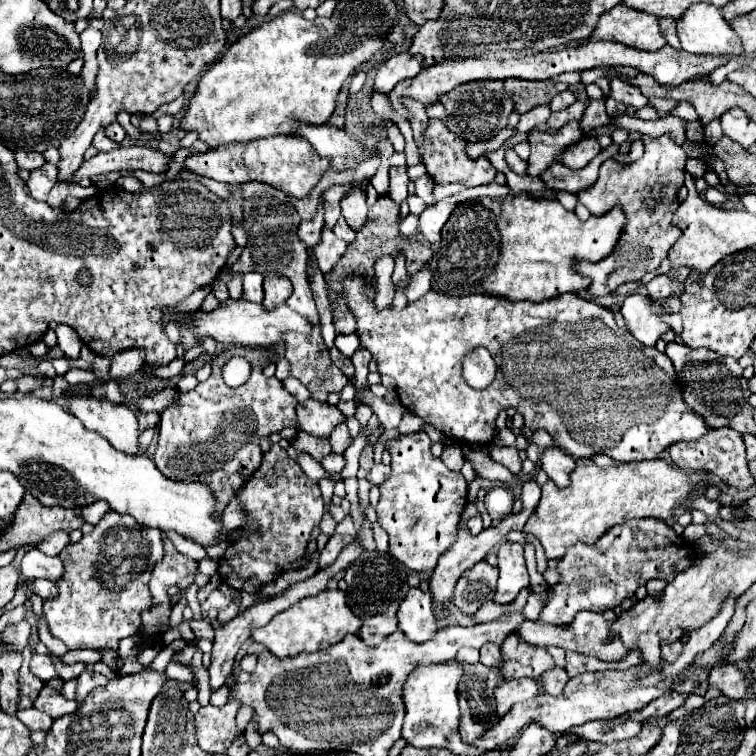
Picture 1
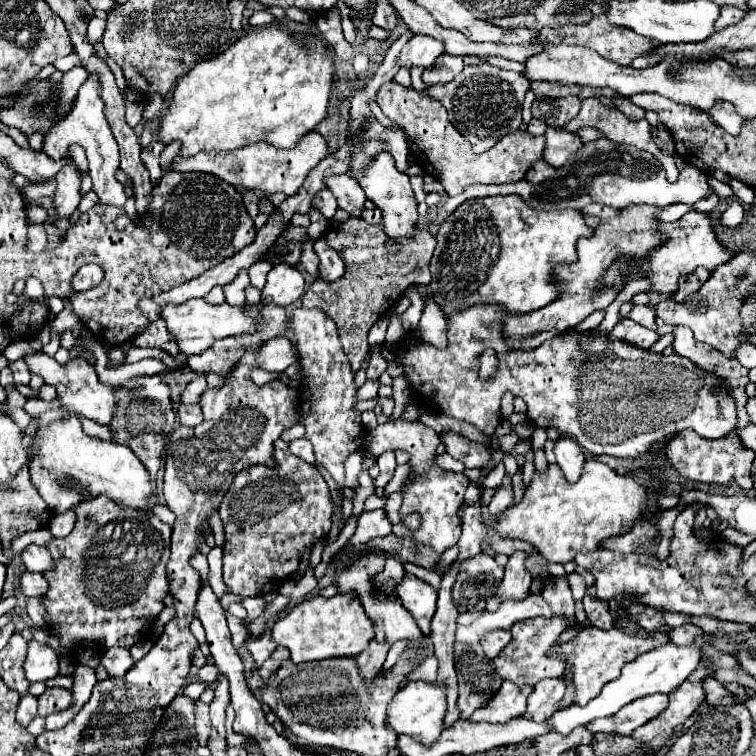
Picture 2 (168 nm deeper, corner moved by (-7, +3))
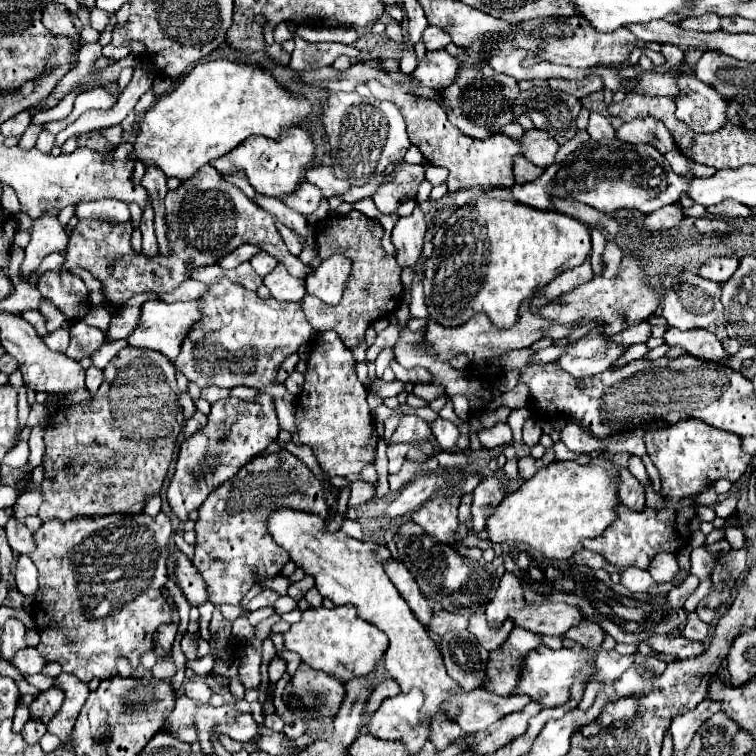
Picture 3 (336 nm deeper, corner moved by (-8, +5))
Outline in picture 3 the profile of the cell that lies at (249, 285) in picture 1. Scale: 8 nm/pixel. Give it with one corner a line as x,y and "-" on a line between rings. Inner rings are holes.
258,251
258,253
250,259
250,263
252,263
254,271
256,271
260,277
268,275
268,273
278,265
278,261
276,261
272,255
268,255
266,251

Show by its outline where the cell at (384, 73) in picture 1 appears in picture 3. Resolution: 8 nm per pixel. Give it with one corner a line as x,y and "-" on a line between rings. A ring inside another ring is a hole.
432,25
426,27
426,31
422,33
422,39
428,51
438,51
438,49
444,49
448,43
452,43
452,37
448,35
448,31
440,31
438,27
432,27

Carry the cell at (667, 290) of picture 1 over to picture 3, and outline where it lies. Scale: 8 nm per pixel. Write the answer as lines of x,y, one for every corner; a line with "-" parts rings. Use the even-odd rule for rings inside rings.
712,257
708,259
702,269
700,269
700,275
710,279
710,281
716,281
716,283
724,283
728,281
734,271
738,269
740,265
740,259
738,257

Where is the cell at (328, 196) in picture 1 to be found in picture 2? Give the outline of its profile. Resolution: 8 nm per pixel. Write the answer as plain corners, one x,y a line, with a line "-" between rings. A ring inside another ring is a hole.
321,189
321,191
317,193
317,197
313,199
313,207
317,207
317,209
323,213
323,217
333,219
333,215
335,215
335,211
337,211
335,195
331,195
329,189

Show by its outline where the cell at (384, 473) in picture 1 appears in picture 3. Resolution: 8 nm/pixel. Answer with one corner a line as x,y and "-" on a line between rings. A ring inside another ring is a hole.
388,445
388,467
390,467
390,473
398,473
402,463
404,463
404,457
408,453
412,445

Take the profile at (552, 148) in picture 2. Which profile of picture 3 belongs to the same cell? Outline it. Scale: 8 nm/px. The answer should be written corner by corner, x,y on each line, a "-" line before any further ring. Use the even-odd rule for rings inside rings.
532,129
526,131
520,137
520,147
524,147
524,151
520,155
524,155
528,161
532,161
538,167
548,167
554,163
554,157
558,153
558,143
542,129

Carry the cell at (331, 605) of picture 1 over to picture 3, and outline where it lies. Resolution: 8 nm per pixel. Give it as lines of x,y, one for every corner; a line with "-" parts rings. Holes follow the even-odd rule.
318,607
304,611
302,619
284,633
284,647
288,651
296,651
312,669
324,671
346,683
348,679
364,677
374,671
376,663
384,657
384,651
388,649
388,637
384,635
384,631
364,621
358,615
356,607

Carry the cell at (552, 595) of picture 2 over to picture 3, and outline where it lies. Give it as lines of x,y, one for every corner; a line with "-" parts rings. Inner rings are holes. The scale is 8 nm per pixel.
582,621
580,625
572,627
568,633
566,633
568,639
574,639
578,641
580,645
584,647
602,647
602,641
604,641
604,631
600,629
598,623
590,623
590,621

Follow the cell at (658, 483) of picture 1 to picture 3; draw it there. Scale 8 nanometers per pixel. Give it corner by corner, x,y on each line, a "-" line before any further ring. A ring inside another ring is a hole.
556,461
540,469
532,479
524,481
514,493
508,495
508,499
504,499
496,507
496,511
486,519
488,541
492,543
520,541
532,545
548,559
570,559
576,551
582,549
580,541
584,537
600,535
608,527
608,523
616,519
616,511
614,511
616,501
618,501
618,489
616,483
612,483
612,473
592,463
582,467
576,461

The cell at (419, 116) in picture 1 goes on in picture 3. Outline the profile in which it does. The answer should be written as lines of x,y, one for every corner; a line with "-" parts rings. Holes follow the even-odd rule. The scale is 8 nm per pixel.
410,47
408,51
404,51
400,67
402,67
404,73
412,73
416,69
416,63
418,63
418,59
416,59
416,53
414,53
414,47

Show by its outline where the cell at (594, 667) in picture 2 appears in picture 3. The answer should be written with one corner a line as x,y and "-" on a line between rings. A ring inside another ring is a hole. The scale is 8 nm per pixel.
544,645
536,647
536,651
530,651
524,657
524,665
520,667
520,683
514,687
512,695
524,693
532,701
540,703
542,707
558,707
564,705
570,699
570,685
574,683
576,675
582,675
584,679
590,679
594,673
594,665
588,665
588,657
596,655
598,649
584,649
582,653
576,653
574,649
558,649
552,651

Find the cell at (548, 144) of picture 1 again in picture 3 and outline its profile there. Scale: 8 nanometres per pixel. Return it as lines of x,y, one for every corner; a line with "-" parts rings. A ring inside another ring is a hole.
368,81
366,83
370,93
378,99
388,99
396,103
408,123
408,137
410,143
414,143
424,159
432,165
446,167
450,171
448,177
448,189
458,191
458,189
470,189
474,185
480,187
512,187
514,177
512,177
512,159
520,155
520,143
512,137
506,135
492,135
486,141
476,141
468,139
458,127
454,127
446,111
432,99
420,97
416,93
410,93
406,87
384,87
378,81

